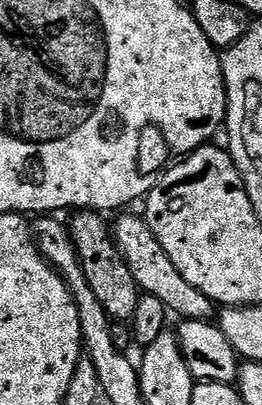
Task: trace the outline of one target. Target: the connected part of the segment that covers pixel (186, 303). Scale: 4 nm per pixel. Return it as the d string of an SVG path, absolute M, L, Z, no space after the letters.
M143 215L122 217L117 224L114 224L114 239L116 249L120 251L120 256L126 262L130 274L134 274L134 282L139 286L143 295L159 298L168 307L169 313L180 320L211 321L213 319L213 301L206 298L202 290L194 290L194 286L190 286L190 282L186 282L186 278L178 274L174 262L170 262L166 250L162 250L162 242L154 238Z

